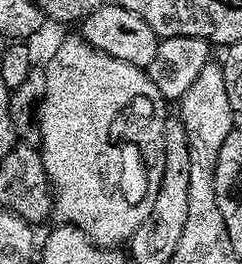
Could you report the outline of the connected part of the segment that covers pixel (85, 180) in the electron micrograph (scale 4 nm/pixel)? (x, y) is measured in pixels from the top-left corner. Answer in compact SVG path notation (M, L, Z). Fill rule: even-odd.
M79 35L61 42L55 54L45 62L45 68L45 95L37 114L37 148L51 181L54 220L77 227L94 245L122 246L130 242L133 231L137 231L137 227L149 219L149 211L153 211L160 170L147 169L147 165L161 167L165 163L163 132L169 116L168 106L144 70L105 55Z

